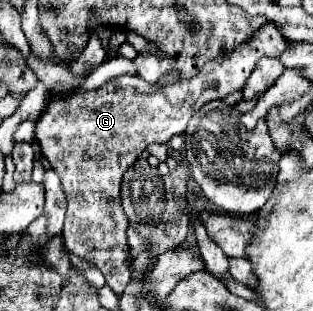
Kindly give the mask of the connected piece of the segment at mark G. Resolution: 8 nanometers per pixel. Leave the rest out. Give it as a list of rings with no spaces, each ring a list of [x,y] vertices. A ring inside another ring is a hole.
[[[267,21],[231,53],[207,61],[191,79],[161,87],[145,83],[137,75],[121,75],[101,89],[49,99],[37,121],[37,143],[45,159],[57,169],[67,197],[67,219],[63,227],[65,245],[73,255],[93,261],[117,295],[125,291],[133,277],[127,265],[129,245],[125,231],[129,221],[119,197],[125,169],[135,163],[147,145],[167,143],[173,135],[183,133],[191,115],[207,101],[243,89],[255,63],[263,55],[279,57],[289,45],[281,29],[273,21]]]

